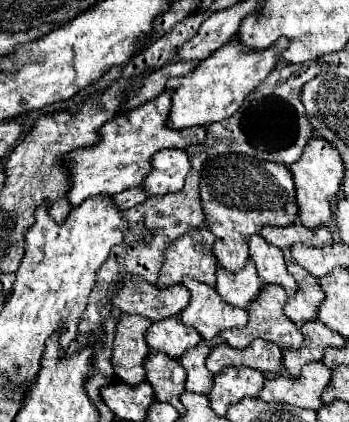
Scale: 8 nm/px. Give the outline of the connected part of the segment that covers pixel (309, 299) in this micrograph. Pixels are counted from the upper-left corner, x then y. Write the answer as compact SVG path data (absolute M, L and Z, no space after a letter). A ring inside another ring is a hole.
M288 263L288 271L294 275L298 291L288 299L284 313L290 321L302 327L304 323L318 319L318 309L326 295L322 293L320 283L310 273L306 273L306 269L302 269L298 263Z

